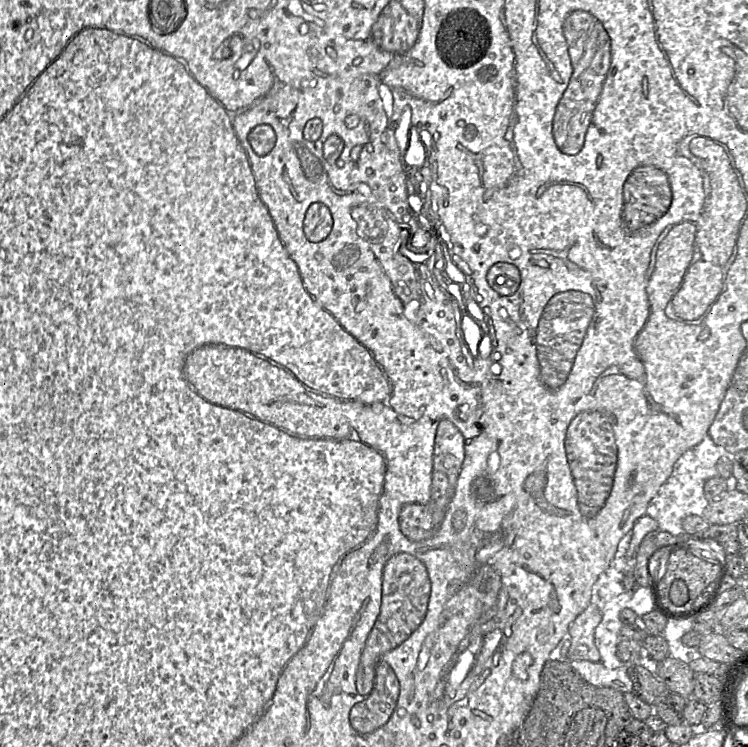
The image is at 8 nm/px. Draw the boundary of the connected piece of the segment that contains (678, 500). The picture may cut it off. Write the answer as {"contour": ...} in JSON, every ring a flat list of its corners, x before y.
{"contour":[[707,435,697,446,687,450,675,463,673,471,658,493,650,501,646,515,657,521,661,531,667,531,674,536,692,535,684,532,683,521,690,515,701,515,709,501,704,493,705,483,719,475,717,461,728,452,714,443]]}

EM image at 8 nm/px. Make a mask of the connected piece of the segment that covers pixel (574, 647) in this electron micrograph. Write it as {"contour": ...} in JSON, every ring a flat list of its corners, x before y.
{"contour":[[592,603,574,620,568,632,571,638,569,661,600,662,594,634,601,620,600,610]]}

